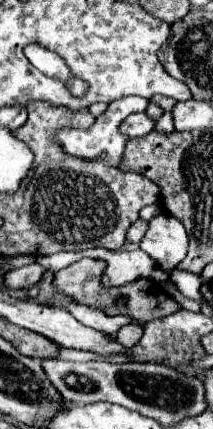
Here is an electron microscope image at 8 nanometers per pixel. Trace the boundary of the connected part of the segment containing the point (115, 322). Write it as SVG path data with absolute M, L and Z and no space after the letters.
M69 299L69 303L67 303L65 309L71 311L73 317L77 317L77 321L81 321L83 325L93 327L93 329L103 331L103 333L109 333L109 335L115 335L127 323L139 323L139 321L123 317L123 315L111 317L111 315L103 313L101 309L91 309L89 305L79 305L77 301L71 301L71 299Z

